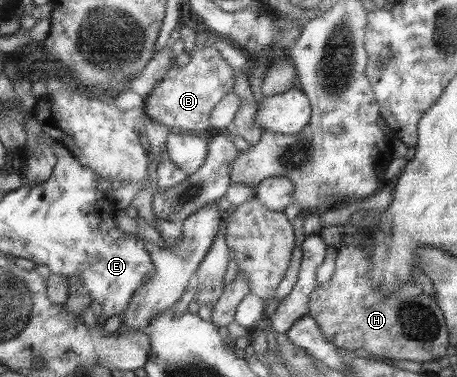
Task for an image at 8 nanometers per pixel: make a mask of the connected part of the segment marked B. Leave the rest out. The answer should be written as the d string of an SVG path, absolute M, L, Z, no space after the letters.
M212 45L196 47L193 52L188 52L188 55L190 61L183 67L173 67L164 77L164 81L146 99L145 113L148 118L167 127L177 126L196 133L211 133L211 112L224 96L233 91L238 74L223 54Z

